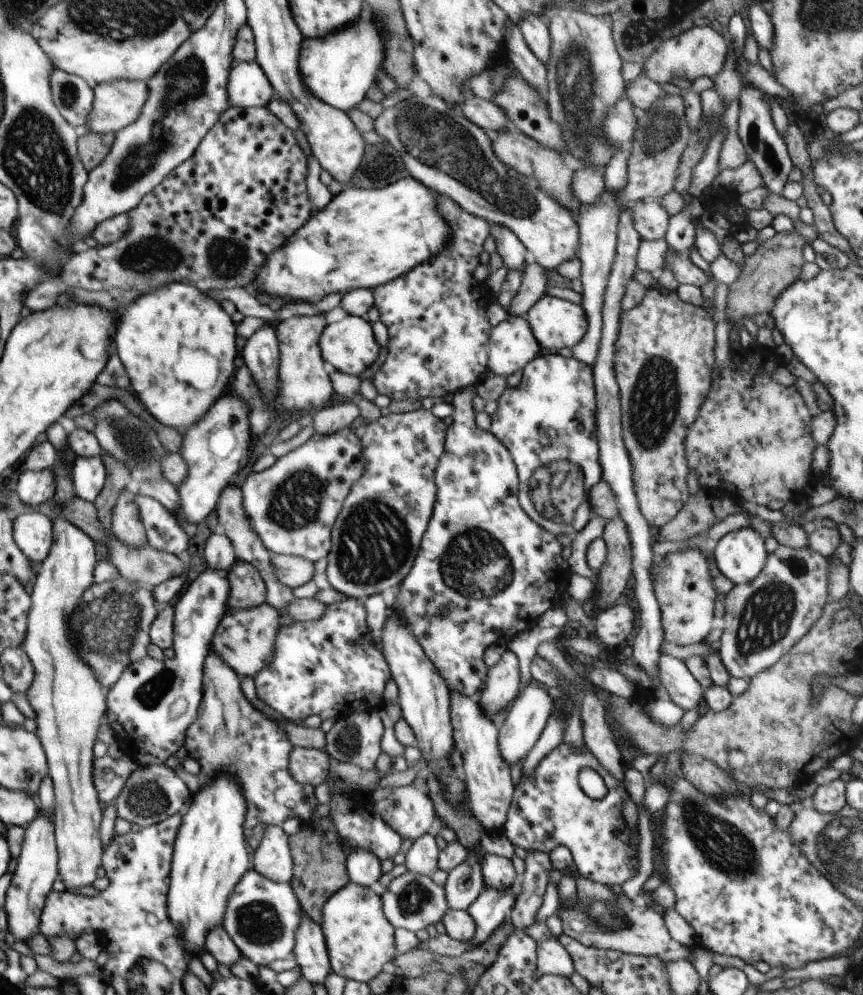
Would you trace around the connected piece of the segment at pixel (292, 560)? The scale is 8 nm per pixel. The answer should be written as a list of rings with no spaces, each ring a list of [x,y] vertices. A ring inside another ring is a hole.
[[[273,553],[271,561],[280,582],[291,588],[310,582],[316,575],[314,563],[304,557]]]

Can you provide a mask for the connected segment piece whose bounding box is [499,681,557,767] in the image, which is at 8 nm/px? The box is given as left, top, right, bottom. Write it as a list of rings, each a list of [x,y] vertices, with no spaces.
[[[538,681],[528,683],[511,702],[504,724],[499,729],[500,752],[510,766],[513,767],[513,764],[524,762],[527,754],[540,738],[556,707],[557,702],[548,694],[544,685]]]

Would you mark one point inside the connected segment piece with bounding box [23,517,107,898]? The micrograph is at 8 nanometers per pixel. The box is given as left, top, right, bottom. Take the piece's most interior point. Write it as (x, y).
(67, 698)

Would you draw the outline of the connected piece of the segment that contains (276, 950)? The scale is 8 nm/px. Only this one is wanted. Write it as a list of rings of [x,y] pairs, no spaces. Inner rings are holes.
[[[254,869],[245,872],[229,894],[222,927],[244,957],[257,966],[270,966],[274,960],[284,960],[295,947],[295,934],[300,926],[303,908],[291,883],[274,882]]]

